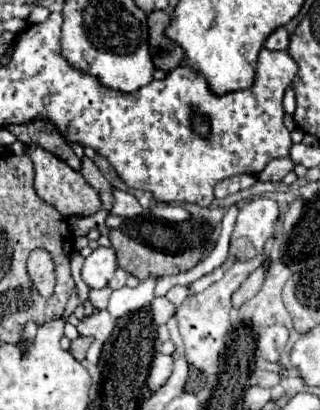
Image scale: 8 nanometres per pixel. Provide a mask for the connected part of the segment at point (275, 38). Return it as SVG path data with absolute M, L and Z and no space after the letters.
M278 28L266 38L264 48L268 48L268 50L288 50L288 44L290 44L290 36L288 36L286 28Z

